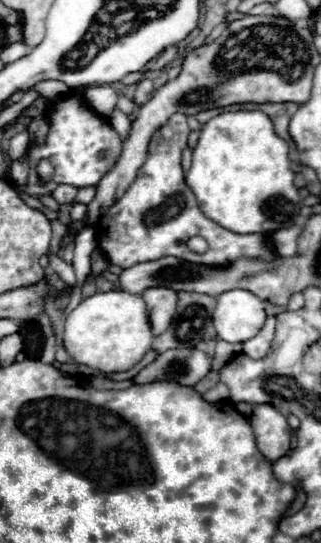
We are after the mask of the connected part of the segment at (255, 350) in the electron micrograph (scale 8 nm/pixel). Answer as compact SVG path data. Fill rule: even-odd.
M267 317L263 329L253 339L243 343L243 353L247 353L251 359L263 359L271 349L273 337L275 337L275 317Z

